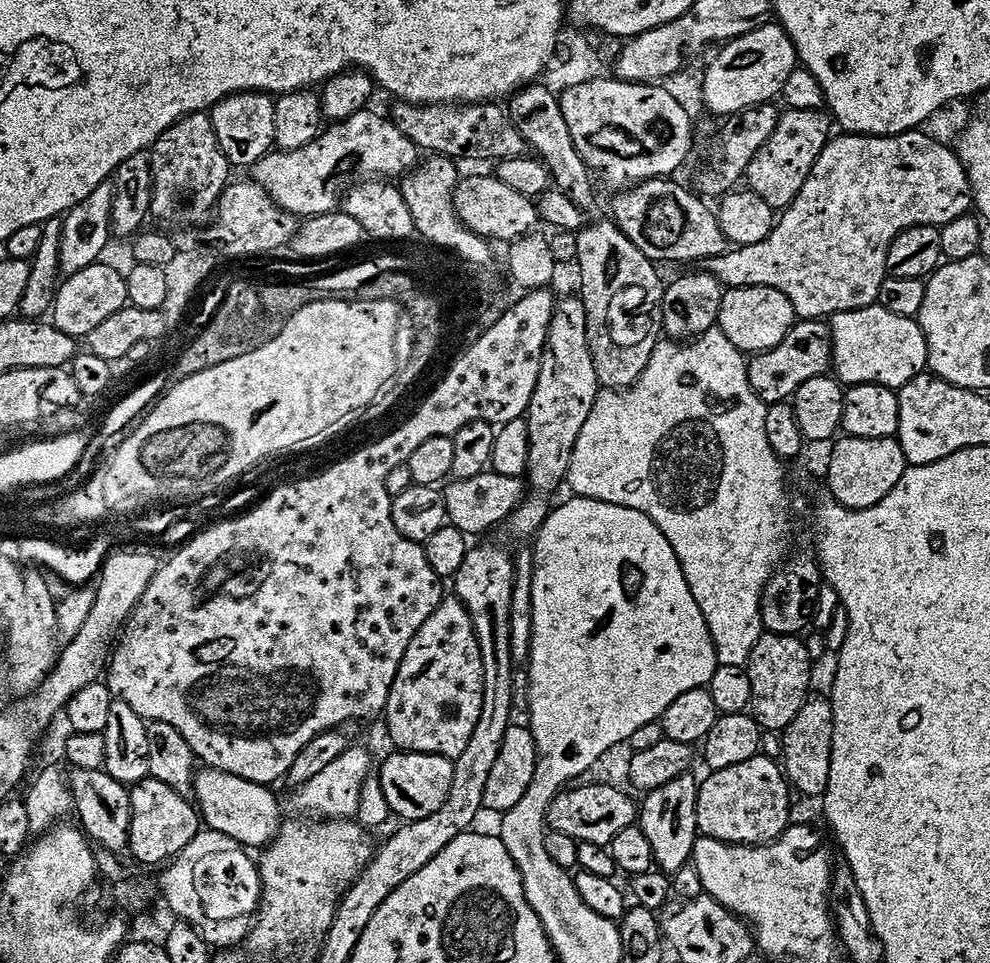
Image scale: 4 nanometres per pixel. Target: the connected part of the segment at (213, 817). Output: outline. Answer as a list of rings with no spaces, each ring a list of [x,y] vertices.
[[[201,767],[195,773],[195,803],[203,823],[216,832],[237,840],[245,849],[263,849],[275,839],[282,823],[280,804],[271,787],[255,784],[217,768]]]

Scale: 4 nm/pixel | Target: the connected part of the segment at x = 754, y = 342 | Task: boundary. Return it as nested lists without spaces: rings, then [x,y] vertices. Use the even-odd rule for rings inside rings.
[[[750,286],[729,288],[723,293],[718,313],[718,328],[726,334],[726,338],[730,338],[730,342],[734,342],[739,352],[759,354],[777,351],[789,339],[787,336],[791,334],[792,327],[794,332],[797,327],[796,308],[792,305],[791,298],[780,291],[779,287]]]

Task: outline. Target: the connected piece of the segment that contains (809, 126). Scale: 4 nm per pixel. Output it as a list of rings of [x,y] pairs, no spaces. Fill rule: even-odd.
[[[791,109],[779,117],[777,129],[770,135],[769,140],[746,167],[748,173],[747,187],[758,198],[765,200],[774,210],[787,210],[796,201],[804,183],[812,175],[812,167],[817,158],[828,145],[829,117],[824,112],[814,109]]]

